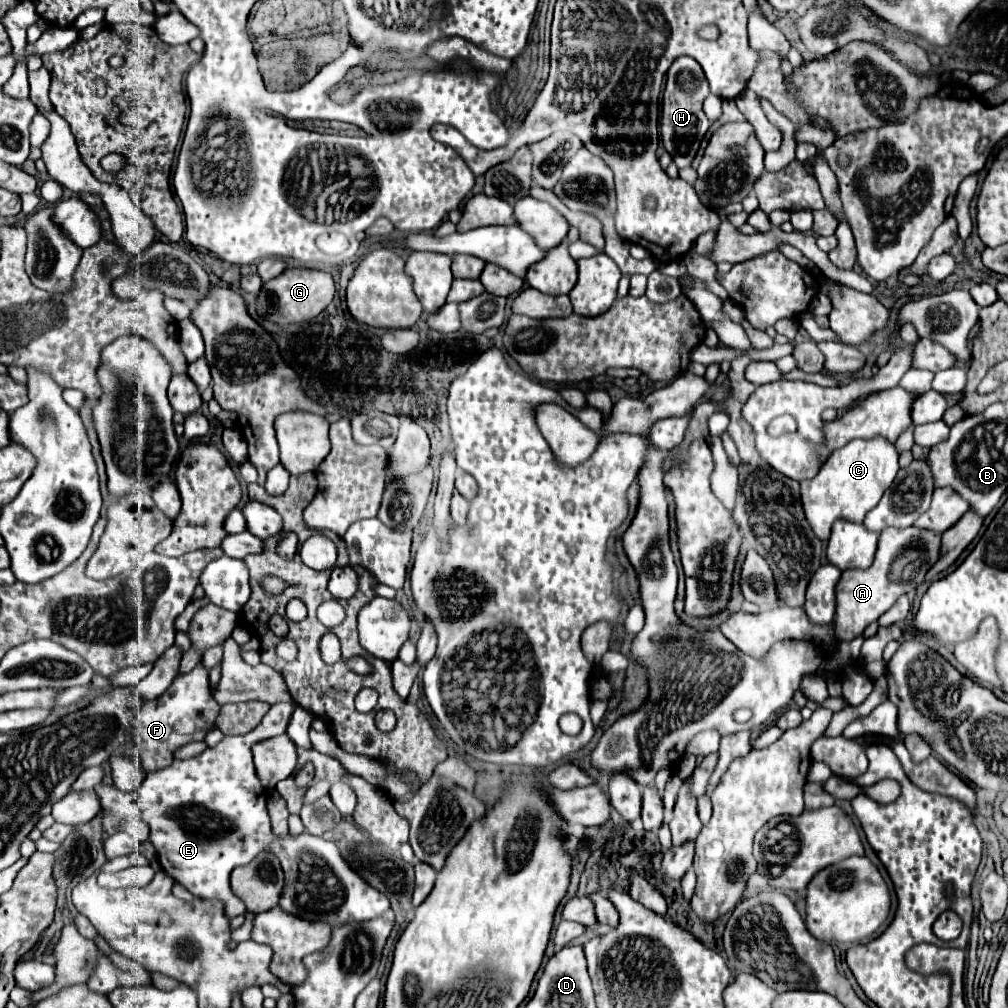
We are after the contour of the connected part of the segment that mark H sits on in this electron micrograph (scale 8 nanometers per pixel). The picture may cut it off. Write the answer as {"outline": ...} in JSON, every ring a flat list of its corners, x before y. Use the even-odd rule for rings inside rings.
{"outline":[[679,57,667,71,667,83,663,91,663,105,661,105,661,119,659,119,659,135,673,157,675,165,687,167,691,165,693,157,697,155,699,143,705,137,711,121,703,113,703,101,709,95,709,85,701,65,693,57]]}

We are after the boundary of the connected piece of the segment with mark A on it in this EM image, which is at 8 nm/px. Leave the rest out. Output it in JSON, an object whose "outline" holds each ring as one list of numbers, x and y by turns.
{"outline":[[913,527,909,529,909,535,903,537,903,531,895,531,895,529,883,529,881,535,879,535,879,547,877,547,877,553,875,553,875,561,869,569,861,571,861,569,849,569,849,571,843,571,839,583,837,583,837,593,835,593,835,637,839,643,843,641,853,641,855,637,859,637,865,627,873,621,877,621,901,595,909,593,911,589,917,589,917,585,923,581,925,577,925,571,927,571,927,565,923,565,919,571,917,571,917,577,911,579,911,581,905,581,905,583,897,583,897,581,891,581,891,565,893,565,893,559,905,549,909,547,911,543,917,543,919,549,925,553,929,565,933,565,937,561,937,553,939,553,939,543,941,543,941,537,933,537,933,533,921,533,921,531,915,531]]}

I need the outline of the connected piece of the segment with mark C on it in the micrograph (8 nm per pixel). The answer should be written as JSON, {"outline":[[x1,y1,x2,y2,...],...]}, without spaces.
{"outline":[[883,437,875,439,853,439,845,447,835,449,829,459,821,465,819,473,801,483,801,503,805,517,813,529,813,533,827,541,831,533,831,525,837,519,847,519,853,523,863,523,865,515,879,503,883,493,893,483,899,471,899,453,893,443]]}

